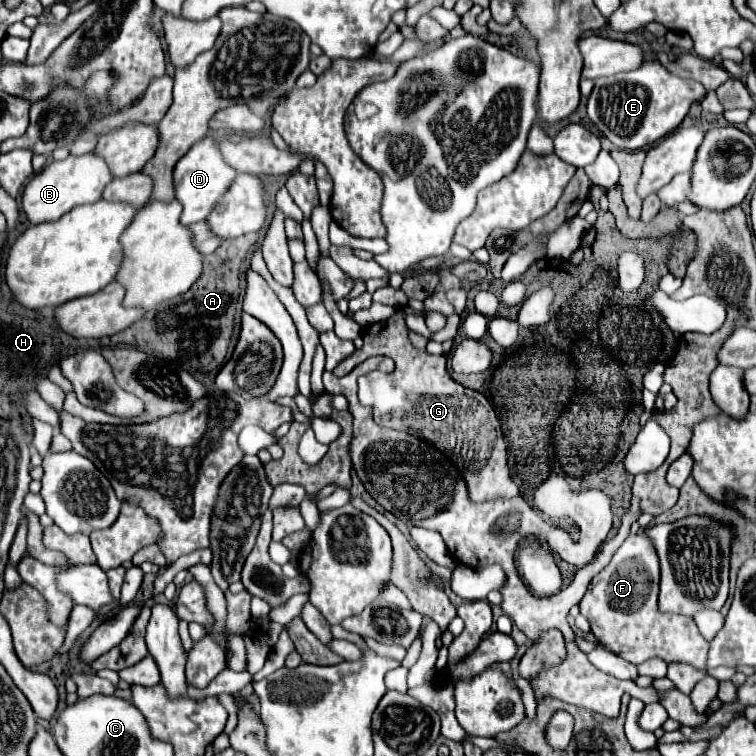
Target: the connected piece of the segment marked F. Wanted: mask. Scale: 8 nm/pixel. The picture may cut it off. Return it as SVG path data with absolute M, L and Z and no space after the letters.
M629 535L615 551L611 563L591 581L587 595L579 603L579 611L589 619L595 643L623 657L633 665L641 665L653 657L669 663L685 663L695 669L707 669L709 641L699 635L691 617L661 613L657 607L659 591L659 559L651 541L643 535Z

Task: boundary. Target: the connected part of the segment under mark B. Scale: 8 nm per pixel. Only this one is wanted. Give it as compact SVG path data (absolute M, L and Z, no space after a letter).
M93 151L85 155L69 155L63 161L53 161L29 181L23 191L23 211L33 225L43 221L57 221L77 205L99 201L103 189L107 187L107 183L111 183L111 179L113 175L101 155L95 155Z

